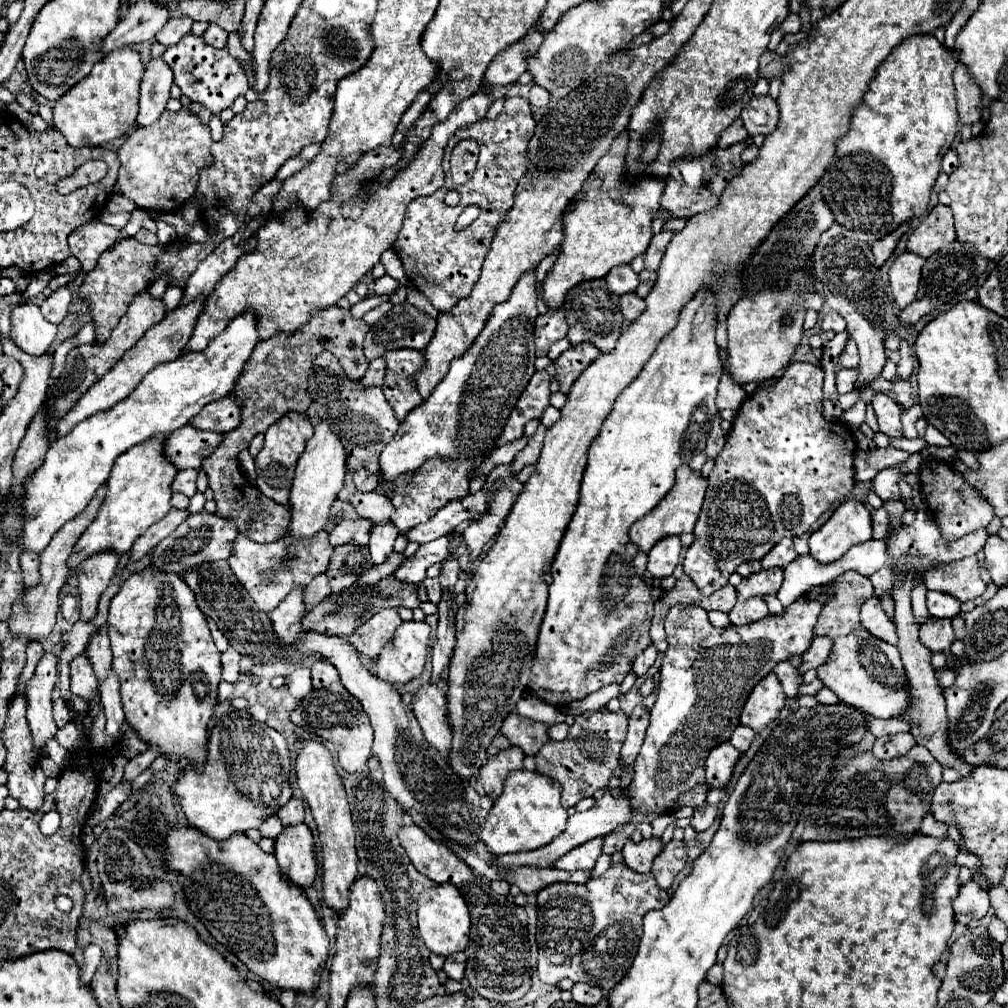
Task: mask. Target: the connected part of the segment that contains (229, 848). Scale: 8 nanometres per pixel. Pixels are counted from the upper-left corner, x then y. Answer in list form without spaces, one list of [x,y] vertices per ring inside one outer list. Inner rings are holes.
[[[170,829],[166,835],[168,867],[184,875],[184,893],[192,913],[206,925],[210,935],[230,949],[252,973],[278,989],[292,989],[296,993],[312,995],[320,983],[320,967],[328,959],[328,935],[322,921],[316,917],[314,907],[304,891],[290,883],[276,863],[274,855],[264,853],[244,833],[226,841],[214,841],[202,831]]]

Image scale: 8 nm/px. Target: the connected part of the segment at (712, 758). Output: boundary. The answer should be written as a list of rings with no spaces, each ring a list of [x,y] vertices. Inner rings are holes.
[[[730,743],[718,745],[710,751],[706,759],[706,783],[710,785],[710,789],[722,789],[728,785],[738,757],[740,751]]]

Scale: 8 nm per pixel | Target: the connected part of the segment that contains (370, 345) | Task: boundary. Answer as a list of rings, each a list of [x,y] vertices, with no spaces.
[[[402,303],[380,317],[378,323],[370,325],[364,339],[364,357],[368,361],[382,357],[394,349],[424,349],[432,339],[436,319],[418,311],[410,303]]]

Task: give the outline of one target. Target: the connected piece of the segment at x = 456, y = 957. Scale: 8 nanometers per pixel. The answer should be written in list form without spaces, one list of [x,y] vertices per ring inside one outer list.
[[[454,953],[450,957],[446,957],[444,963],[444,973],[454,979],[454,981],[462,981],[464,979],[464,967],[466,967],[466,955],[464,953]]]

